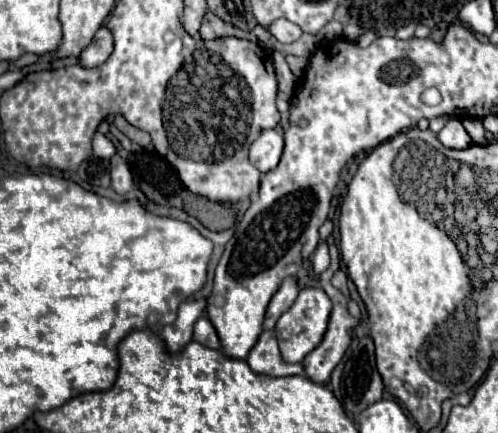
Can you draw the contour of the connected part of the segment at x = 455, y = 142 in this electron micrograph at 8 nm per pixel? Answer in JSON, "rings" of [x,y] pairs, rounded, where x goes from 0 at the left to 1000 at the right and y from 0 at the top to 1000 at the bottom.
{"rings":[[[908,273],[884,305],[880,305],[880,323],[900,337],[900,342],[916,342],[916,346],[928,346],[928,342],[940,342],[948,333],[940,305],[932,300],[932,291],[924,286],[924,277]]]}

